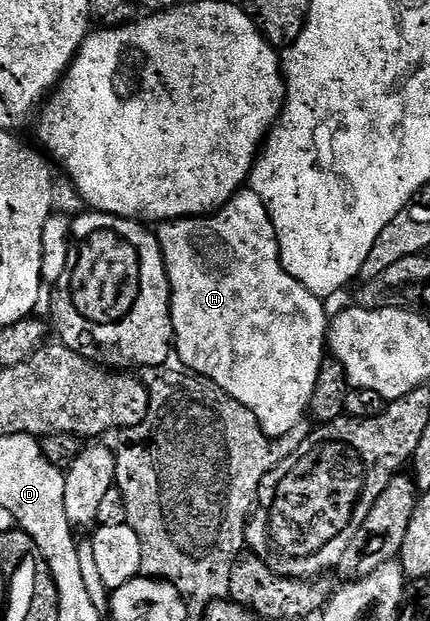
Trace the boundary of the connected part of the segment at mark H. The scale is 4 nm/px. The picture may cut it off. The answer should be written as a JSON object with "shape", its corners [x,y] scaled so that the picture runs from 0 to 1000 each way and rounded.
{"shape":[[[565,304],[542,314],[509,340],[447,353],[400,353],[365,361],[363,383],[367,398],[377,403],[374,422],[381,425],[386,451],[395,454],[395,530],[409,572],[423,576],[421,589],[467,609],[491,610],[521,634],[558,646],[558,652],[567,652],[567,659],[577,659],[595,671],[621,707],[672,702],[672,694],[700,678],[702,668],[707,675],[714,667],[726,626],[735,623],[735,607],[749,599],[753,573],[763,565],[763,506],[749,496],[751,483],[742,477],[707,465],[707,459],[691,456],[656,433],[656,424],[647,419],[647,391],[637,386],[637,366],[628,361],[619,332],[605,324],[605,317],[595,317],[591,308]]]}

